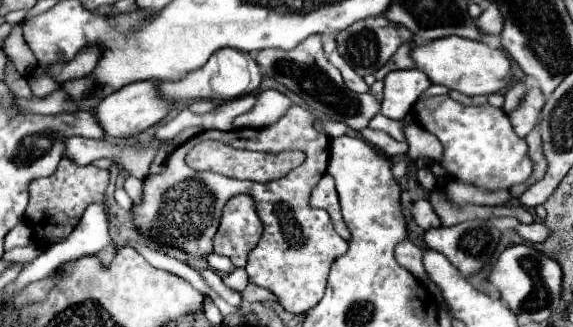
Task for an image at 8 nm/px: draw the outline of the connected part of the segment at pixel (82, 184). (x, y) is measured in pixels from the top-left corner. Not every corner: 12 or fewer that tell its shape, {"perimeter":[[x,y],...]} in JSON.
{"perimeter":[[62,159],[32,181],[25,214],[38,241],[62,241],[90,203],[109,171]]}

